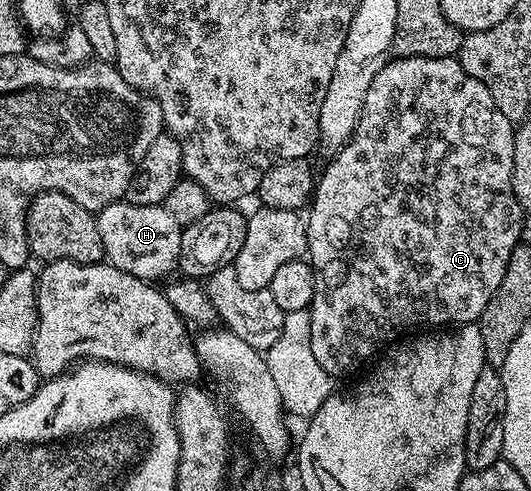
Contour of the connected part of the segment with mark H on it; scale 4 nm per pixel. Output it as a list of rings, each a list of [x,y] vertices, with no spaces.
[[[121,200],[102,208],[96,214],[96,223],[105,259],[114,268],[145,280],[157,280],[167,279],[179,267],[182,227],[170,212],[166,212],[164,205],[135,206]]]

